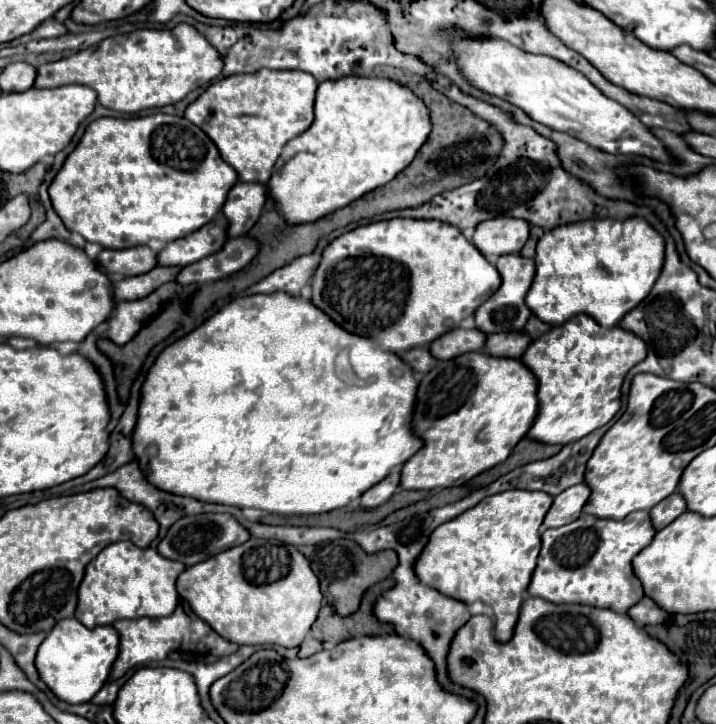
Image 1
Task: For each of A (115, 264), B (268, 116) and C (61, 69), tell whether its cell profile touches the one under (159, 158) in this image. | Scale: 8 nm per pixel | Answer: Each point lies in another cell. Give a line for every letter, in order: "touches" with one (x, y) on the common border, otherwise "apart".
A: touches (128, 247)
B: touches (214, 144)
C: touches (145, 112)

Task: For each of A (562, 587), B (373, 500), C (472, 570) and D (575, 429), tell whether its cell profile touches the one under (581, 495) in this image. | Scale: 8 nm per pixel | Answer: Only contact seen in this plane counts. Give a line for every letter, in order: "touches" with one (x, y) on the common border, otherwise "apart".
A: touches (563, 524)
B: apart
C: touches (546, 514)
D: apart

